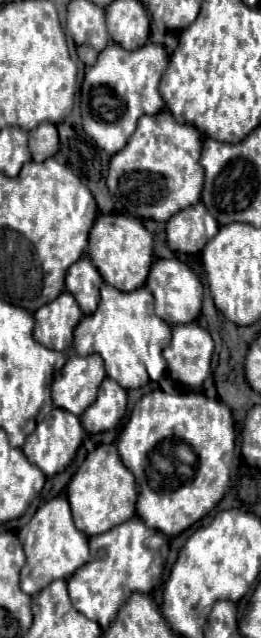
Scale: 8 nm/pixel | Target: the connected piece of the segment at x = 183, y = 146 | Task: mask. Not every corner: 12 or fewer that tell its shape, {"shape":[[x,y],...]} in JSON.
{"shape":[[143,116],[111,158],[127,214],[167,222],[201,198],[201,134]]}

